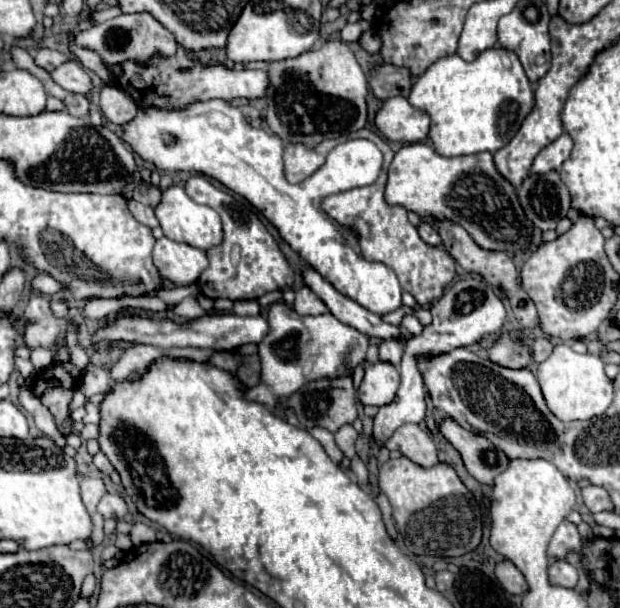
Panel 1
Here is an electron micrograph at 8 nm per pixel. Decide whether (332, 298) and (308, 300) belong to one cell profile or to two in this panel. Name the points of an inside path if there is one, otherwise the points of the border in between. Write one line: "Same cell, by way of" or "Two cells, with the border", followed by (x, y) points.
Two cells, with the border (305, 284), (307, 284), (323, 300), (323, 303), (327, 305), (328, 312)

